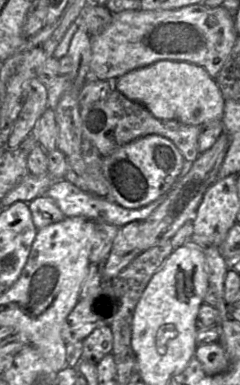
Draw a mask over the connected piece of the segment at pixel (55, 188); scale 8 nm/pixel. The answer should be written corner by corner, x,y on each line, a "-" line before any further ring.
67,180
56,182
45,195
54,200
66,217
82,217
118,228
131,222
144,221
163,202
163,198
159,198
141,208
128,209
114,201
98,199

